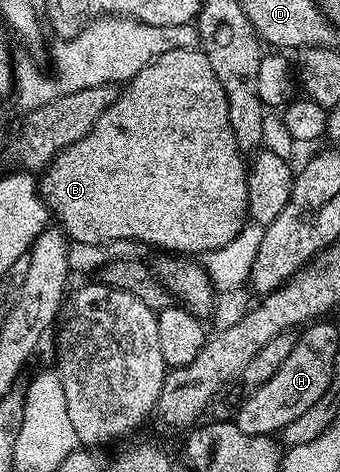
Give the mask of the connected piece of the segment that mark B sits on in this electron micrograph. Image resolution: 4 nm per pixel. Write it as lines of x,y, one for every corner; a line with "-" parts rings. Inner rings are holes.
172,49
172,53
164,53
164,57
156,57
152,65
144,65
140,73
121,88
118,100
110,105
104,113
100,113
100,121
80,137
68,149
64,149
51,161
49,167
40,175
40,194
46,202
49,214
59,219
61,230
73,241
87,245
131,239
132,242
145,244
147,248
159,247
162,253
177,253
182,257
203,257
212,250
228,245
234,238
243,234
248,223
248,185
246,176
248,163
244,153
236,145
236,137
232,137
232,125
228,121
228,97
224,93
224,85
216,81
216,73
212,73
212,64
200,49

